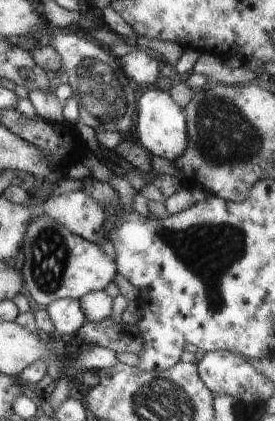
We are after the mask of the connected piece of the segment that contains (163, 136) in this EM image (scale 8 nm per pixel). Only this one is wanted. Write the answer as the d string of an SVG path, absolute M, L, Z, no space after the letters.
M148 90L137 100L138 118L134 135L144 148L147 148L153 156L167 158L170 162L176 162L187 148L188 129L187 116L184 109L170 97L169 92L162 90Z

